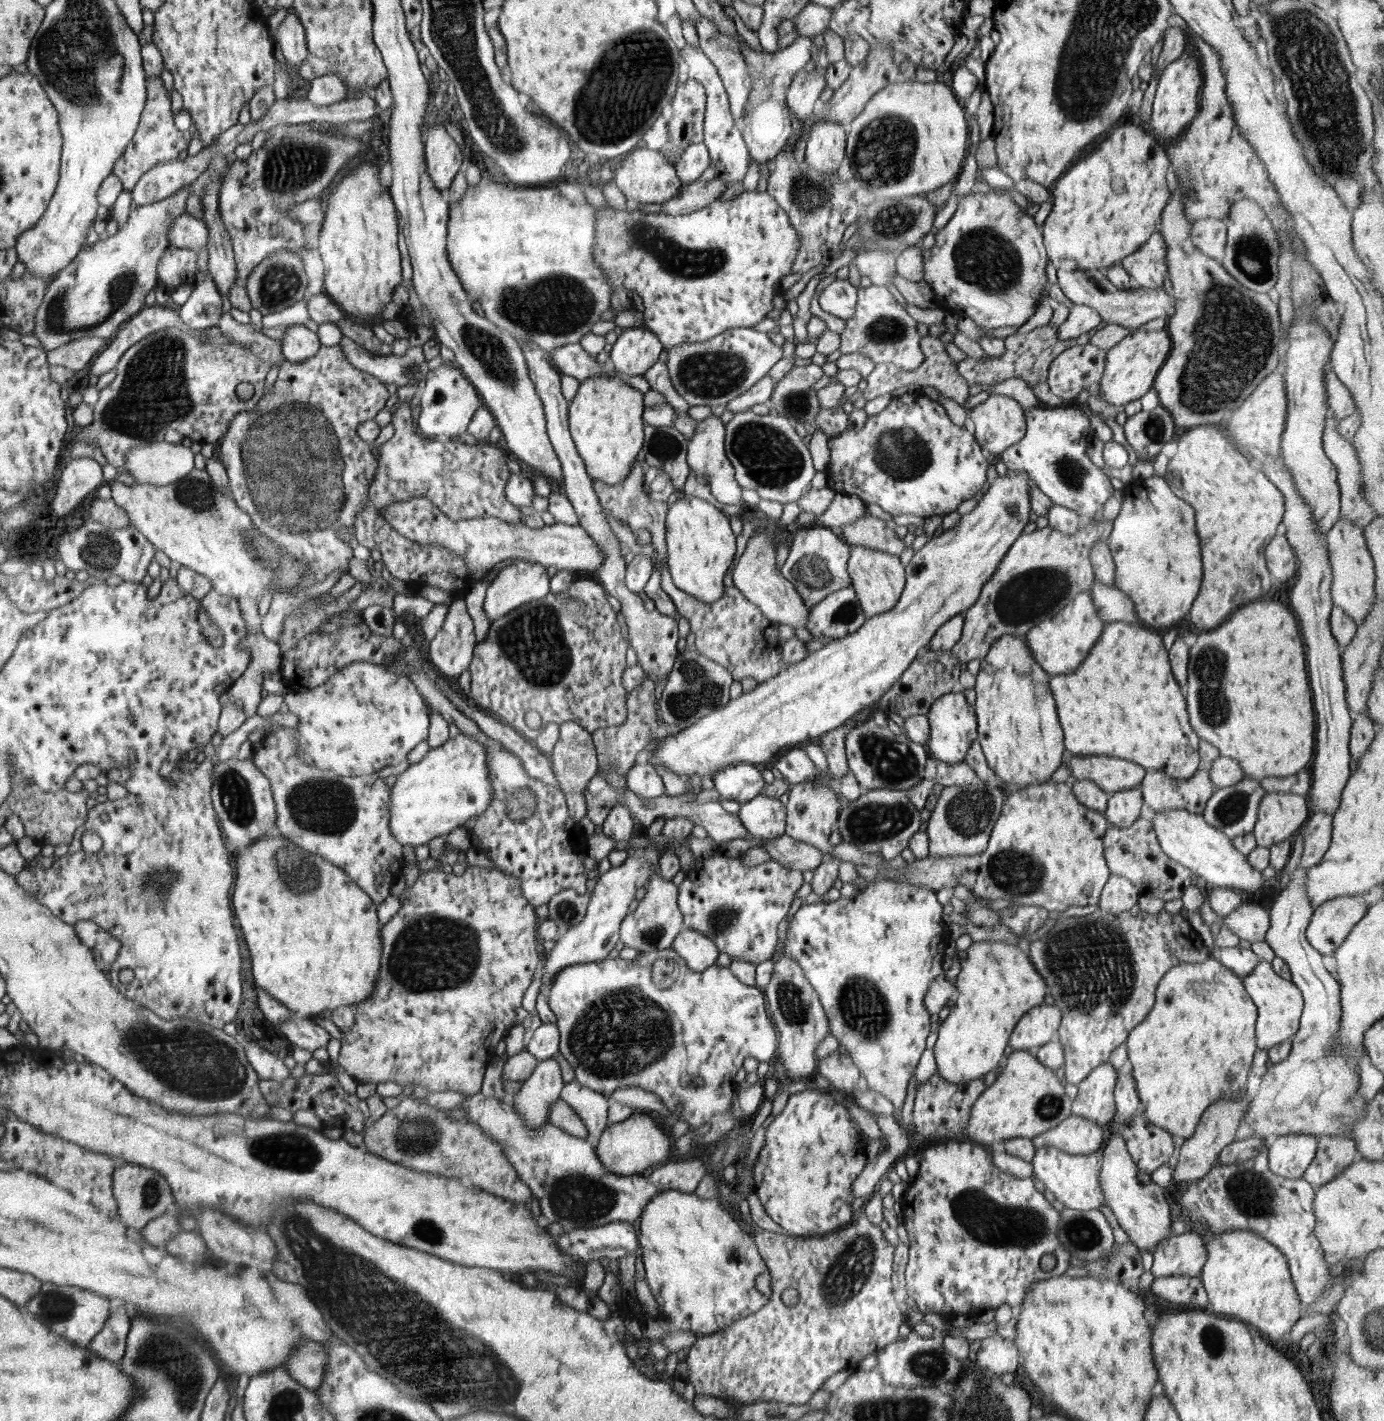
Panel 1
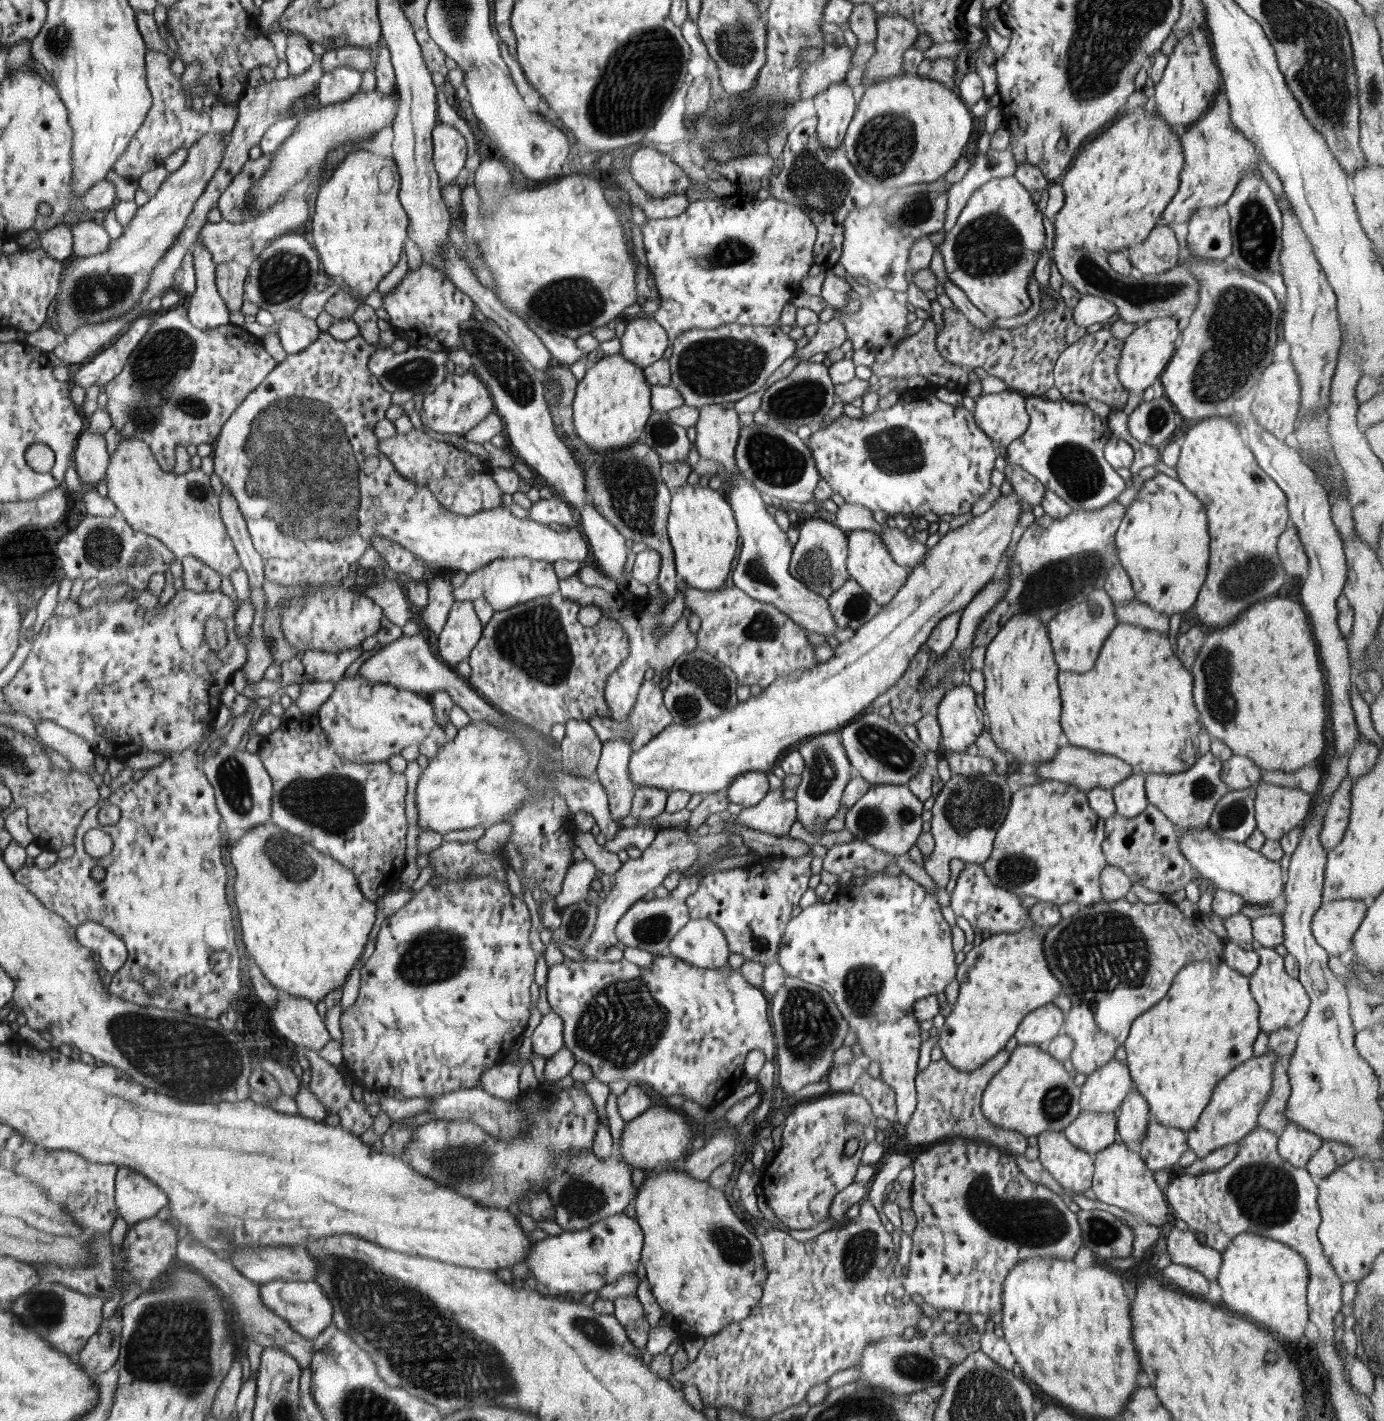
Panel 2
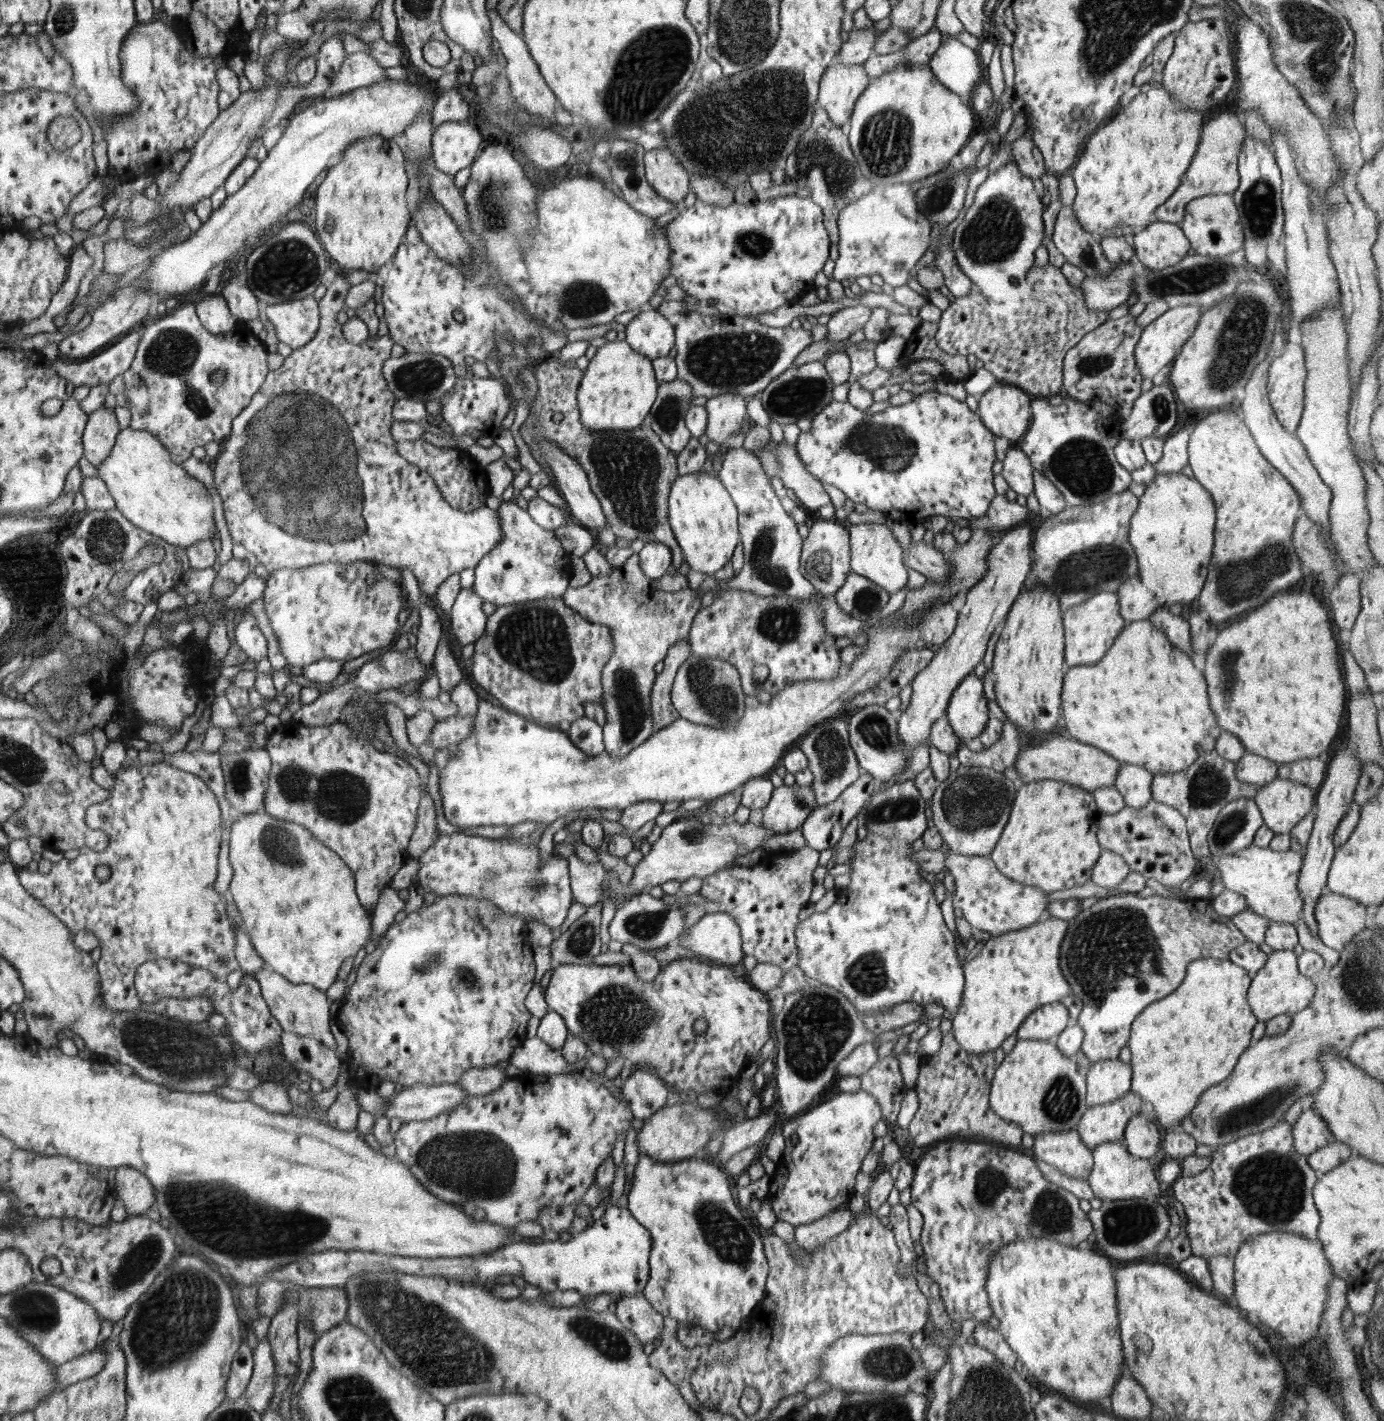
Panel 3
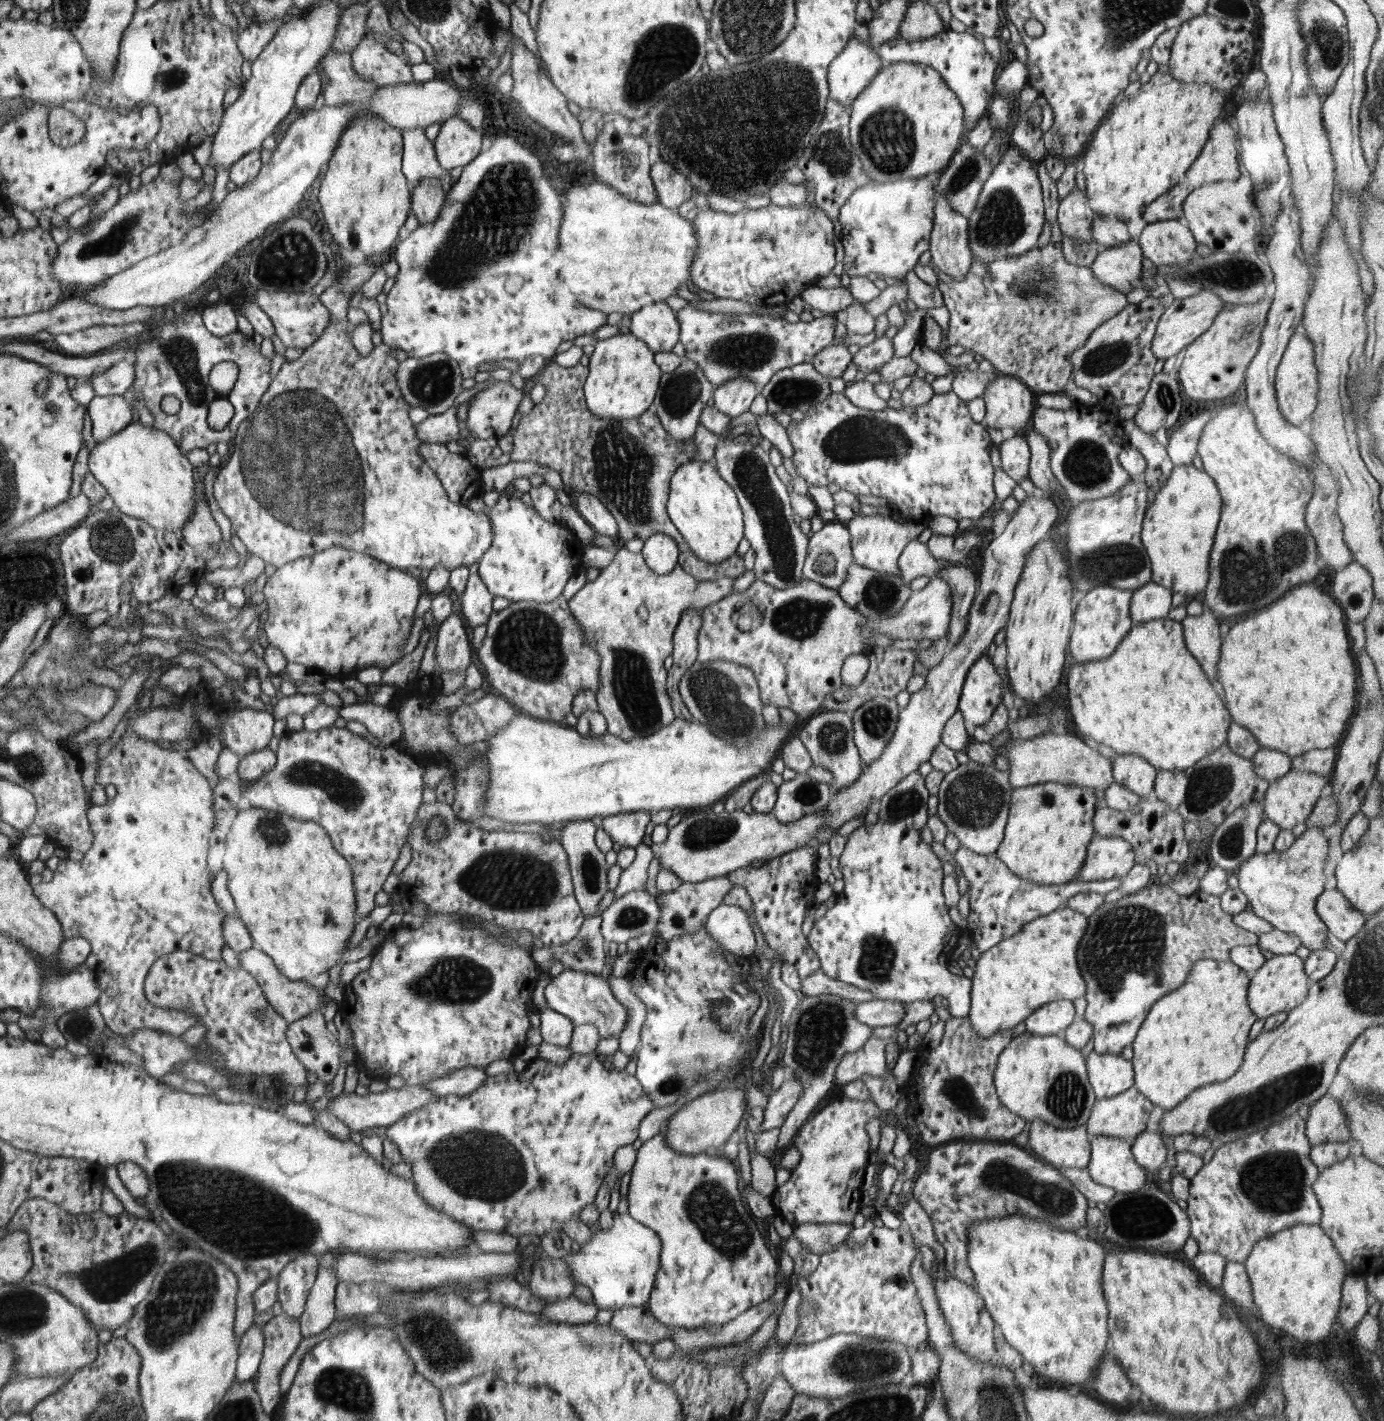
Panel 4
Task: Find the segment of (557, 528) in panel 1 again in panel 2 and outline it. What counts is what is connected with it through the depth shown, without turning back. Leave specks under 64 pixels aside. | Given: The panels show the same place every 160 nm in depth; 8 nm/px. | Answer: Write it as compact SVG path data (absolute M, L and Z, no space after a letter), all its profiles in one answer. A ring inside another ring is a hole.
M321 331L318 340L308 346L306 350L296 355L288 355L286 360L280 362L279 367L271 372L267 380L256 390L252 391L239 408L236 408L231 419L223 425L219 434L216 448L214 448L214 472L224 489L228 489L230 494L236 499L240 514L247 524L247 531L251 536L251 541L262 557L265 580L269 580L282 586L290 585L311 585L312 583L338 583L350 580L352 569L359 568L360 560L364 560L364 552L372 548L372 537L383 536L402 548L414 552L419 560L423 560L431 568L431 572L450 573L452 571L464 570L473 573L482 570L488 563L496 559L530 557L534 560L545 560L554 563L557 560L578 560L581 564L590 558L588 543L582 534L576 529L575 524L571 528L563 531L554 531L546 524L540 524L529 518L518 518L506 505L502 505L490 510L477 512L475 515L464 516L460 513L452 513L443 504L440 504L435 494L424 485L410 481L396 470L395 464L379 449L379 437L375 435L375 429L380 420L384 418L388 406L390 406L390 392L386 392L378 378L371 373L371 356L379 349L376 345L365 341L363 336L354 336L352 340L336 340L328 331Z

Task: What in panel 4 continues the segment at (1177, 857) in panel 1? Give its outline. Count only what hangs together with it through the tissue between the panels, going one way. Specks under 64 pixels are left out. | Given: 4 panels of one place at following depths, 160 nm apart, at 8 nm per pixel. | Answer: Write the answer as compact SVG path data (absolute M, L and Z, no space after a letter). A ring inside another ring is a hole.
M1314 826L1307 828L1284 852L1273 850L1250 856L1235 874L1239 880L1238 888L1248 900L1249 909L1275 929L1296 934L1301 945L1311 951L1324 949L1324 941L1328 938L1328 928L1315 911L1315 906L1318 897L1324 892L1324 869L1329 852L1329 840L1324 836L1323 828Z

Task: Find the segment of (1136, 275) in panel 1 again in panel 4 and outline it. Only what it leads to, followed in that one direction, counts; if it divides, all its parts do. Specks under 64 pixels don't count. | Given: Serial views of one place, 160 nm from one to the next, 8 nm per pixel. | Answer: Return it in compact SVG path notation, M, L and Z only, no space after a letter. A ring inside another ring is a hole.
M1183 219L1148 222L1138 242L1143 255L1156 266L1189 262L1198 244Z

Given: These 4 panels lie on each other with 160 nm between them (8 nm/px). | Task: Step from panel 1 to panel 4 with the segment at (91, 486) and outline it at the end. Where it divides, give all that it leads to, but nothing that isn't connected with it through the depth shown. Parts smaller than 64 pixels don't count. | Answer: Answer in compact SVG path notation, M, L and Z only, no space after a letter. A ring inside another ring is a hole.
M96 395L88 404L97 444L118 434L132 423L132 410L122 395Z

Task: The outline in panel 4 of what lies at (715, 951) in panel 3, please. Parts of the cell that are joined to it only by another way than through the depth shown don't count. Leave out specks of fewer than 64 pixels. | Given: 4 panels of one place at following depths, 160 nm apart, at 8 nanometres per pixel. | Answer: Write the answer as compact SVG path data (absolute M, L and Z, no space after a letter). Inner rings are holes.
M739 905L718 906L707 916L704 926L728 952L738 957L748 958L756 948L750 919Z

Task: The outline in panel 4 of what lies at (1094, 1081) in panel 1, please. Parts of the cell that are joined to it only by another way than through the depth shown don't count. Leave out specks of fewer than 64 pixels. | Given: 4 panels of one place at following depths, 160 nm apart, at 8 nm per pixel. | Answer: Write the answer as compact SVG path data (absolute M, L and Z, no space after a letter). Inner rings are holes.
M1093 1050L1087 1055L1085 1063L1095 1100L1113 1098L1134 1086L1132 1061L1121 1054L1103 1055Z

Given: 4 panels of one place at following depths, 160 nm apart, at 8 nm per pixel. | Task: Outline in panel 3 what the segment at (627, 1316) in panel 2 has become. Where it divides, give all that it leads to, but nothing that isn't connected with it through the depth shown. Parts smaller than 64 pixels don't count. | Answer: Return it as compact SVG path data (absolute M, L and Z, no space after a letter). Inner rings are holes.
M642 1292L616 1300L617 1320L643 1345L654 1343L662 1335L663 1317L656 1312Z

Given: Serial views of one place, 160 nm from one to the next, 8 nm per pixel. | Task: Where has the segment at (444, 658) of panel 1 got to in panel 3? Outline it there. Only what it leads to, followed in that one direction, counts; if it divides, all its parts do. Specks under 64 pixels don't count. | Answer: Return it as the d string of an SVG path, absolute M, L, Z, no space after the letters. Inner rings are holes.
M473 587L461 588L450 610L452 632L460 646L476 642L487 626L487 614L483 611L483 600Z

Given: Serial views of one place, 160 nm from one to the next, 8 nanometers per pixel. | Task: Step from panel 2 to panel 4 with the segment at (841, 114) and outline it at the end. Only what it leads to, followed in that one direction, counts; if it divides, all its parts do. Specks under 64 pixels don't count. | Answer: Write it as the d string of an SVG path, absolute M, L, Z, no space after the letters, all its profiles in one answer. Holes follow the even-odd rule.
M852 37L828 67L828 99L841 102L850 114L853 100L870 84L882 66L877 49L869 47L860 38Z

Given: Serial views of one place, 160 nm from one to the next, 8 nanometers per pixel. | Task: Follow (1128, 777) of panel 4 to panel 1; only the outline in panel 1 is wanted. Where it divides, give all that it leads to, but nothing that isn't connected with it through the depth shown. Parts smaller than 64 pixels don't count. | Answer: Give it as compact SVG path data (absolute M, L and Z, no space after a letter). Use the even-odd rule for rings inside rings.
M1138 787L1124 789L1110 795L1104 815L1116 828L1130 828L1140 816L1143 794Z

